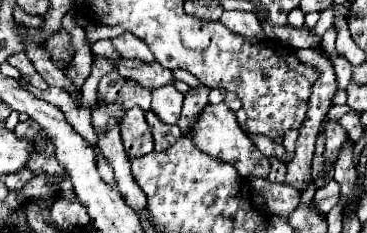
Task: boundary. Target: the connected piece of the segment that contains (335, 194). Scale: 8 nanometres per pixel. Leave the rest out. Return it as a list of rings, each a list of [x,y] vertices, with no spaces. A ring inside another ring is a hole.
[[[331,180],[323,188],[317,188],[313,204],[321,214],[327,214],[337,204],[337,200],[339,200],[339,186],[335,180]]]

